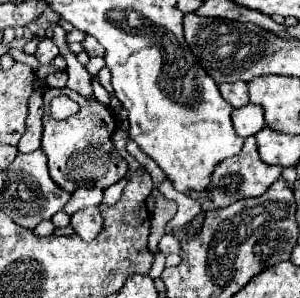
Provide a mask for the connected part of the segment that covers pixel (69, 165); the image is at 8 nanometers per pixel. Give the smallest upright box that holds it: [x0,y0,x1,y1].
[41,88,127,192]

